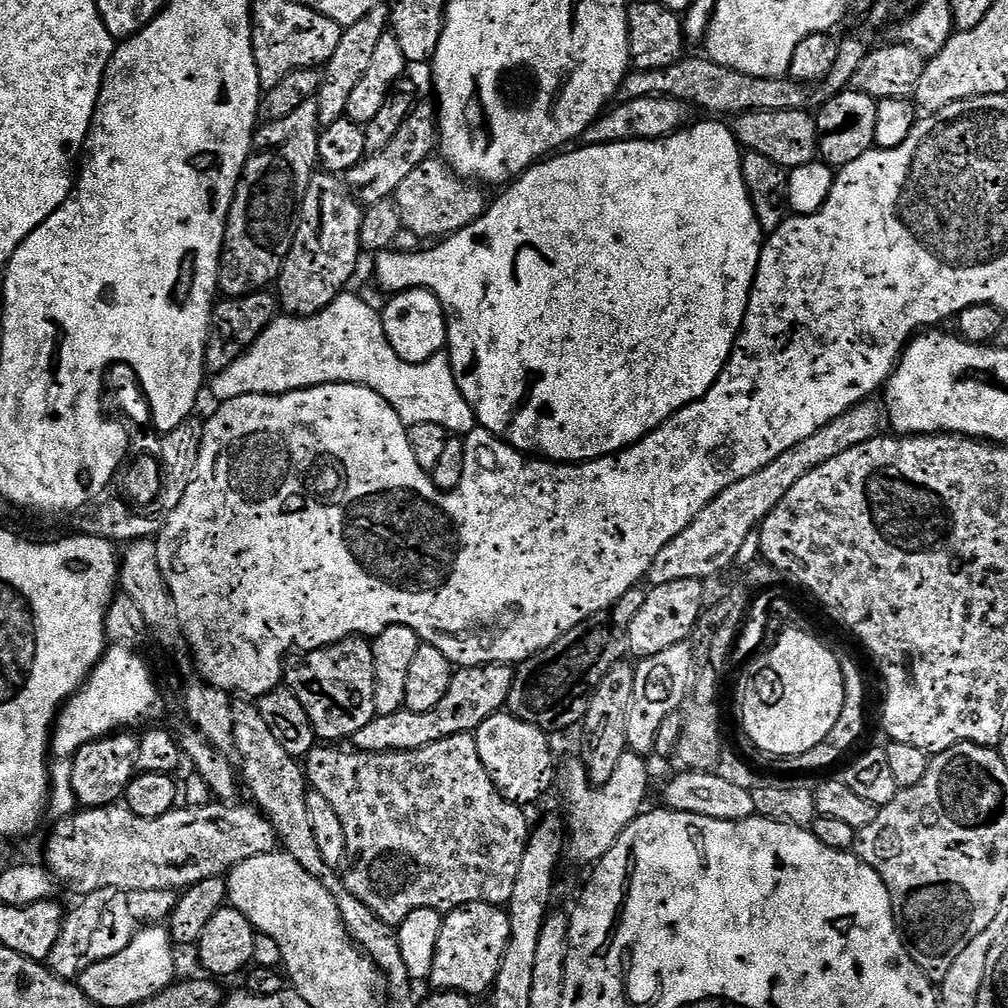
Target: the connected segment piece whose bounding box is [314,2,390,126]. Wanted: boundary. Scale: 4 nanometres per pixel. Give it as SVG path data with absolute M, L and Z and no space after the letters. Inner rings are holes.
M373 3L372 9L358 22L347 25L340 33L338 50L328 63L323 65L319 92L314 97L316 112L320 115L321 125L327 126L346 116L348 111L348 96L353 86L362 78L366 66L370 66L372 51L378 47L378 41L386 35L390 28L390 8L387 3ZM364 43L364 44L360 44Z

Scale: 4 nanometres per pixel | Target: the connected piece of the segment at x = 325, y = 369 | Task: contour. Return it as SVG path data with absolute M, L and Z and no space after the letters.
M341 294L330 301L330 303L315 316L307 318L277 318L272 321L271 326L265 330L265 332L254 341L253 344L248 347L238 359L231 364L226 370L215 373L210 380L210 388L212 384L212 396L216 402L228 400L232 398L239 398L246 394L264 394L280 396L284 392L297 392L303 388L313 388L319 384L361 384L364 388L369 388L378 393L382 398L386 398L386 402L390 402L390 406L394 406L394 410L398 414L398 418L402 418L402 422L405 426L411 426L413 424L421 424L422 422L430 422L431 424L437 424L442 426L449 434L472 434L477 431L478 425L476 423L476 415L474 410L470 406L470 402L466 402L466 398L462 398L462 390L458 390L458 382L454 378L454 370L452 369L452 363L448 357L447 351L441 350L433 354L429 360L423 363L412 363L410 361L403 360L399 357L397 352L390 346L390 342L386 338L384 333L384 322L379 311L376 312L363 300L360 296L347 296L347 294Z

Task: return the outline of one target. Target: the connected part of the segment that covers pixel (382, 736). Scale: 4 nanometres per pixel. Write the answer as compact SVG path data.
M483 664L453 671L450 690L434 710L410 712L401 710L389 716L377 716L350 738L353 749L362 752L409 752L430 746L442 738L463 732L475 733L486 718L507 705L513 687L514 672L507 664Z

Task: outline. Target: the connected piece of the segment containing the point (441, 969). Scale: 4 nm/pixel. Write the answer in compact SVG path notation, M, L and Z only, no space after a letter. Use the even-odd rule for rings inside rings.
M467 904L447 913L443 922L434 954L431 987L436 990L462 992L472 998L476 998L479 992L484 992L487 988L489 991L504 966L504 955L511 940L509 913L495 904Z

